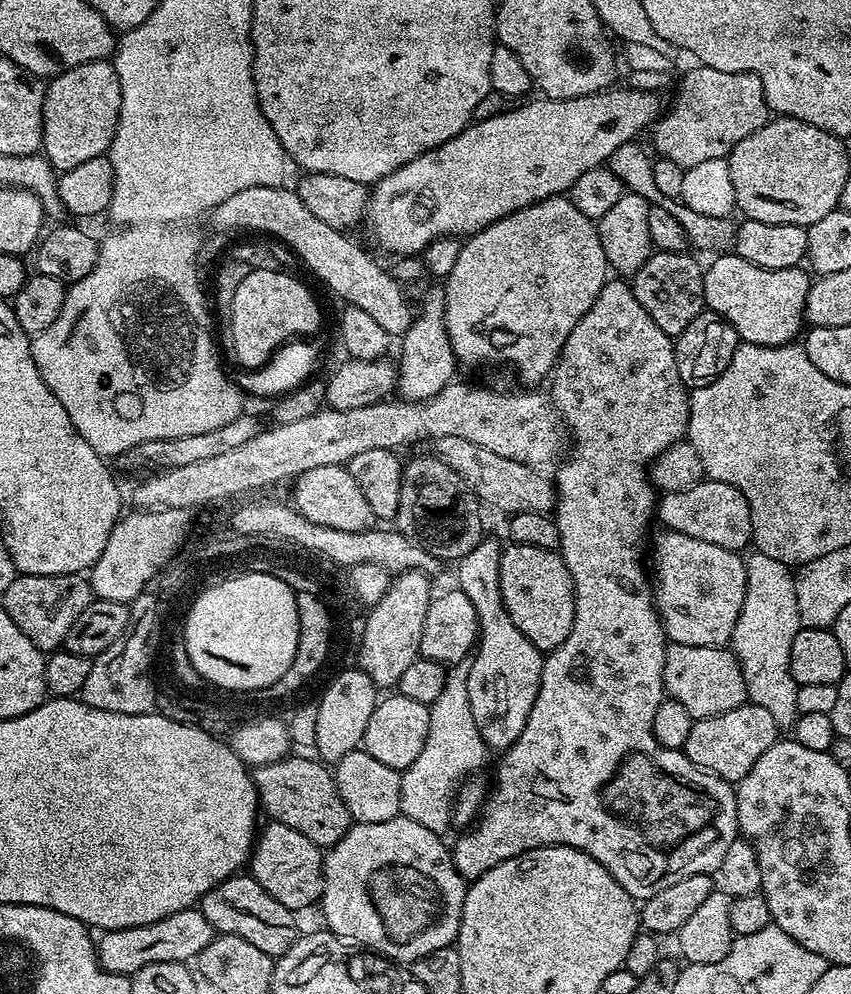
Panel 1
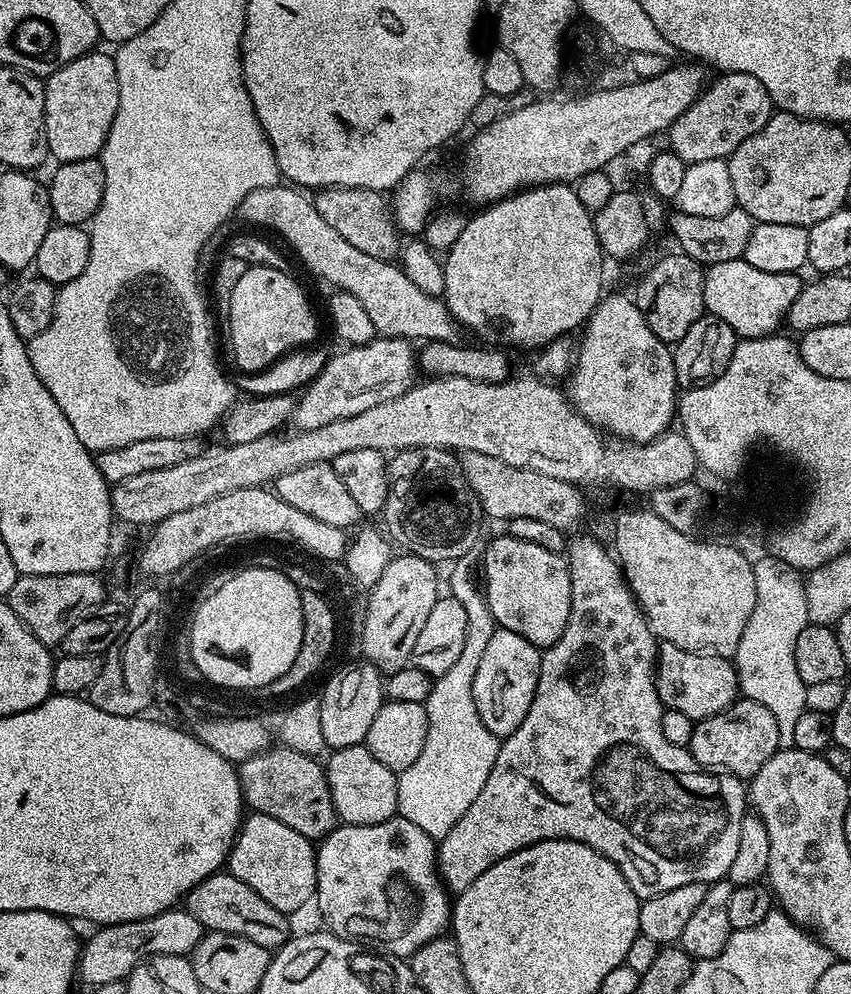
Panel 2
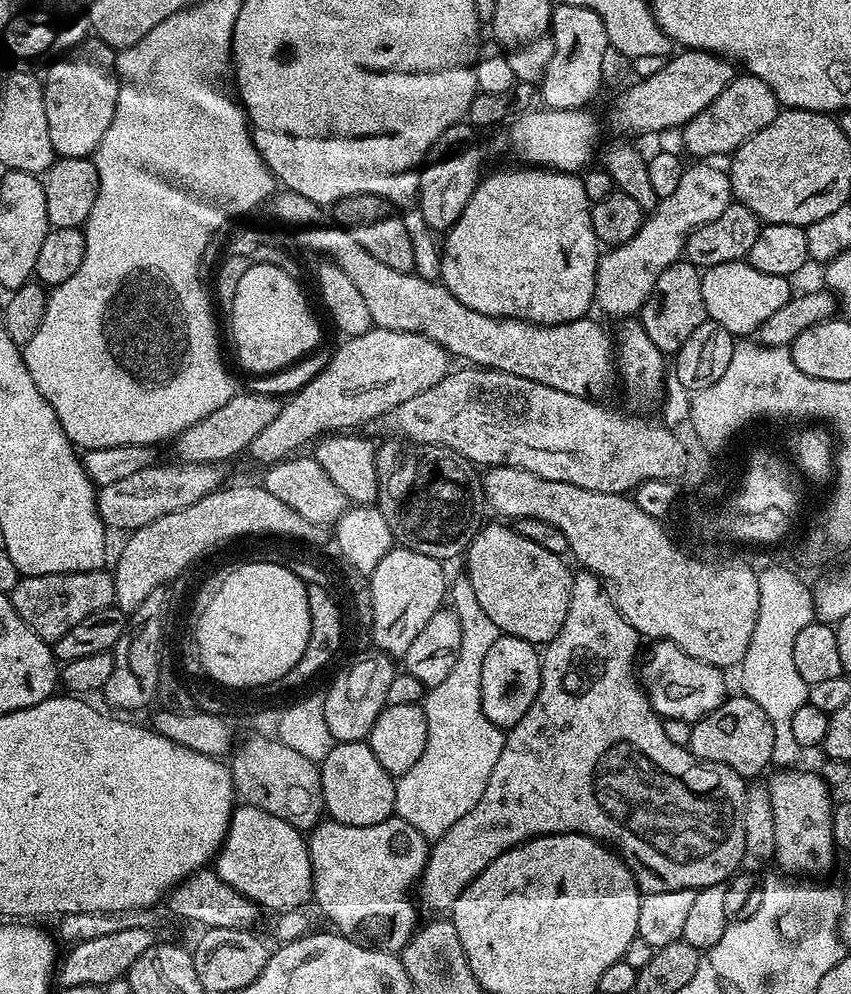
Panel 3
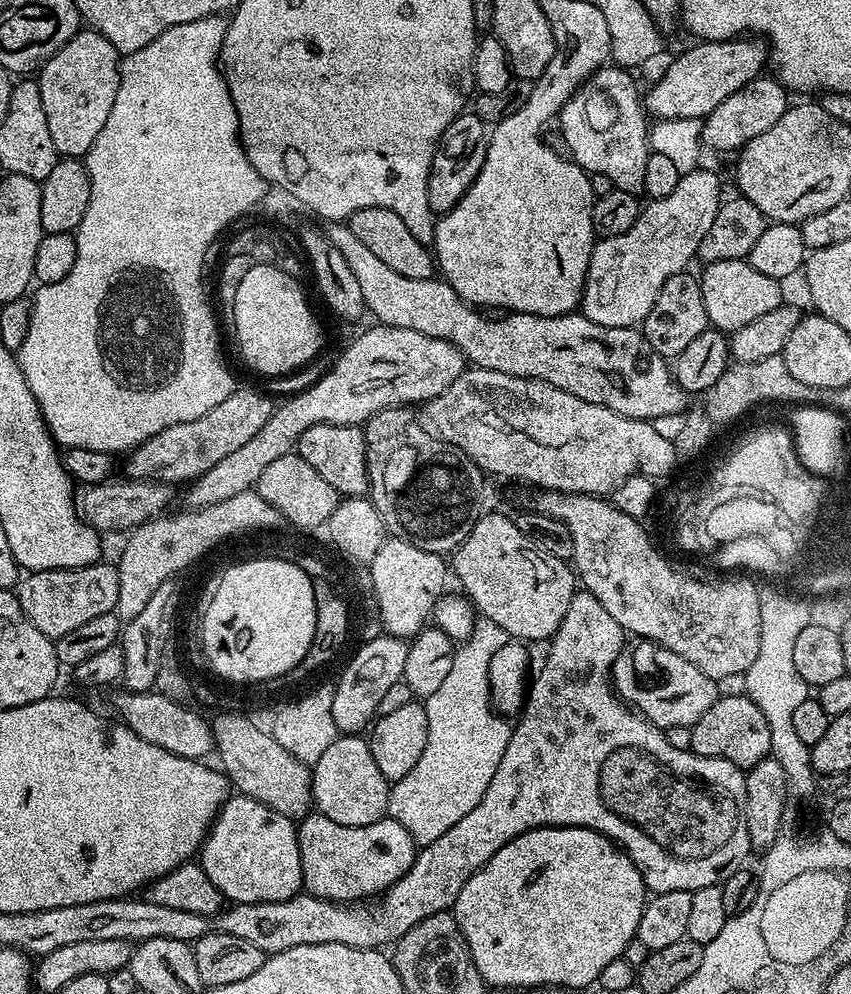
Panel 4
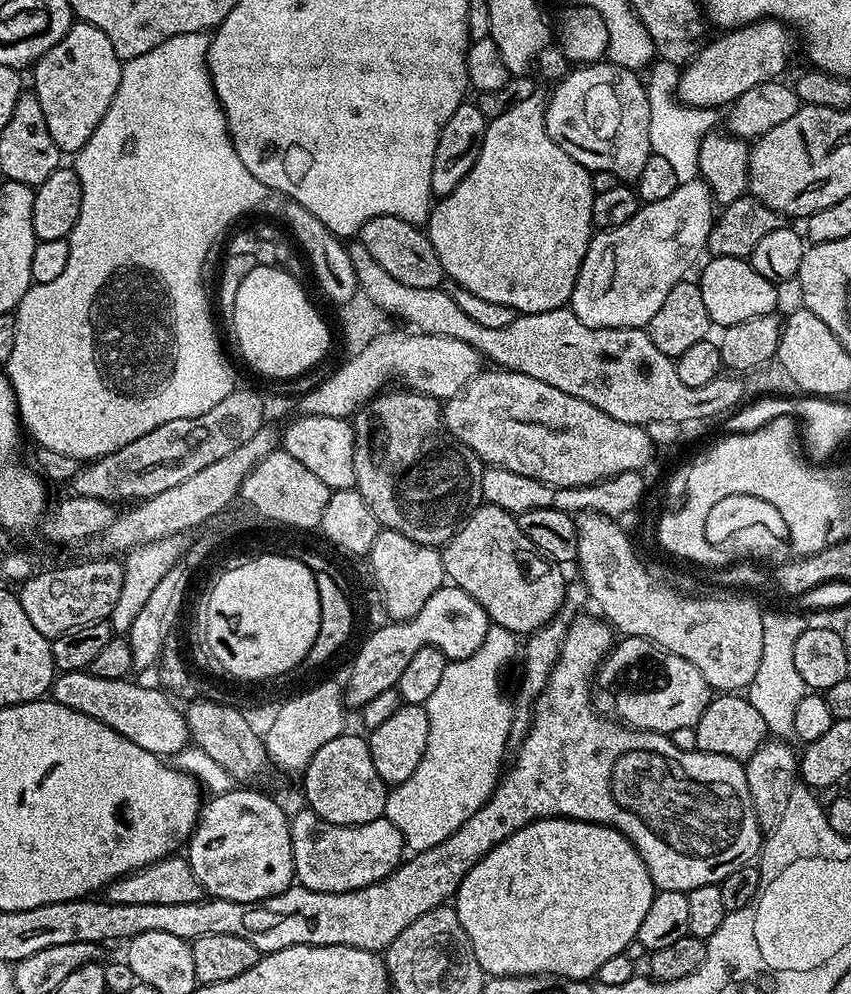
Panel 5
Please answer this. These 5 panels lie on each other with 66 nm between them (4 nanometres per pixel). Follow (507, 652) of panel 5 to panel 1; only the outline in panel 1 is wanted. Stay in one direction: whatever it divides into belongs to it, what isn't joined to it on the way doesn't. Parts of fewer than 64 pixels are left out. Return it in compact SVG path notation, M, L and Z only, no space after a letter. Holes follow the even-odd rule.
M459 660L448 668L446 686L428 709L430 730L426 730L426 746L422 746L422 754L418 754L418 758L414 758L414 762L410 762L410 766L403 769L400 778L402 815L437 834L444 834L452 824L452 806L460 785L476 774L483 766L484 759L490 755L490 749L474 722L474 714L470 711L469 678L468 660Z

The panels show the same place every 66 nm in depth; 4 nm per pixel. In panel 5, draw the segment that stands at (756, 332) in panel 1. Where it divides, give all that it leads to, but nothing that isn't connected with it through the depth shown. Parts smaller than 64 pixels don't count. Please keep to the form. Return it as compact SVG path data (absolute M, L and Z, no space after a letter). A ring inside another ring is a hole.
M712 256L704 269L699 269L698 283L702 290L702 302L706 305L706 314L713 325L727 326L734 322L746 322L762 314L773 314L777 311L776 303L780 296L776 293L777 285L771 280L762 278L758 270L747 259Z

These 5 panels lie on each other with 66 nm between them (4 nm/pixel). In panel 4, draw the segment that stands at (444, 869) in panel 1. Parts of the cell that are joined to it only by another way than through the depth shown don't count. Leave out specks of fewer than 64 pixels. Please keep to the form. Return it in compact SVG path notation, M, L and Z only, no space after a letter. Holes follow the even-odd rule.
M313 810L299 821L296 837L302 858L304 888L313 896L337 902L364 902L379 897L394 881L402 878L406 870L410 870L418 851L417 844L412 841L410 834L406 834L406 829L391 818L379 820L370 826L342 826Z

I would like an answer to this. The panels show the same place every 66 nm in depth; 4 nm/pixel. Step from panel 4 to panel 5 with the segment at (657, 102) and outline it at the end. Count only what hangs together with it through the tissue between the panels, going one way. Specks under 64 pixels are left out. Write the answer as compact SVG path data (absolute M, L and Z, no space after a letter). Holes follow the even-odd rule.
M755 20L744 24L741 28L729 28L719 33L717 40L709 39L700 49L697 56L683 65L681 76L676 80L676 95L684 104L695 108L723 109L731 106L735 100L742 98L746 90L754 90L754 86L762 86L771 80L780 80L792 60L792 51L797 51L798 40L792 37L793 29L783 20Z

